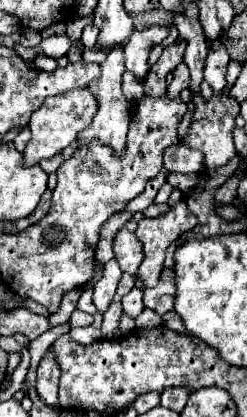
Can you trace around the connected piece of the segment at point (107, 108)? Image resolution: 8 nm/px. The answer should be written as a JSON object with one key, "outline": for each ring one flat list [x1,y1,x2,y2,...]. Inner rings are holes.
{"outline":[[111,48,111,52,107,52,105,62,99,64,101,66,101,76,99,80,93,80,87,88,95,94,97,102,99,102,99,110,93,118,93,122,79,134,77,144,83,146,91,140,101,140,103,144,109,144,111,148,115,148,115,152,123,152,125,150,125,136,129,130,129,102,121,92,121,82,123,82,123,74,125,74,125,56,123,56,123,48]]}

